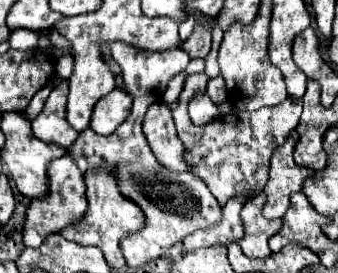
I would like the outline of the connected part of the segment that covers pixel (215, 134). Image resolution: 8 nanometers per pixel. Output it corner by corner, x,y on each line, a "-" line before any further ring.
205,73
191,74
184,81
184,88
178,97
178,107
174,111
174,123
178,137
188,149
188,163
194,165
194,173
208,185
220,205
240,193
258,195
268,179
270,157
278,145
288,139
288,133
296,129
302,113
302,101
288,97
274,107
262,107
258,111
246,111
236,115
220,115
214,123
206,127
192,125
188,114
188,104
198,92
205,93
209,78

